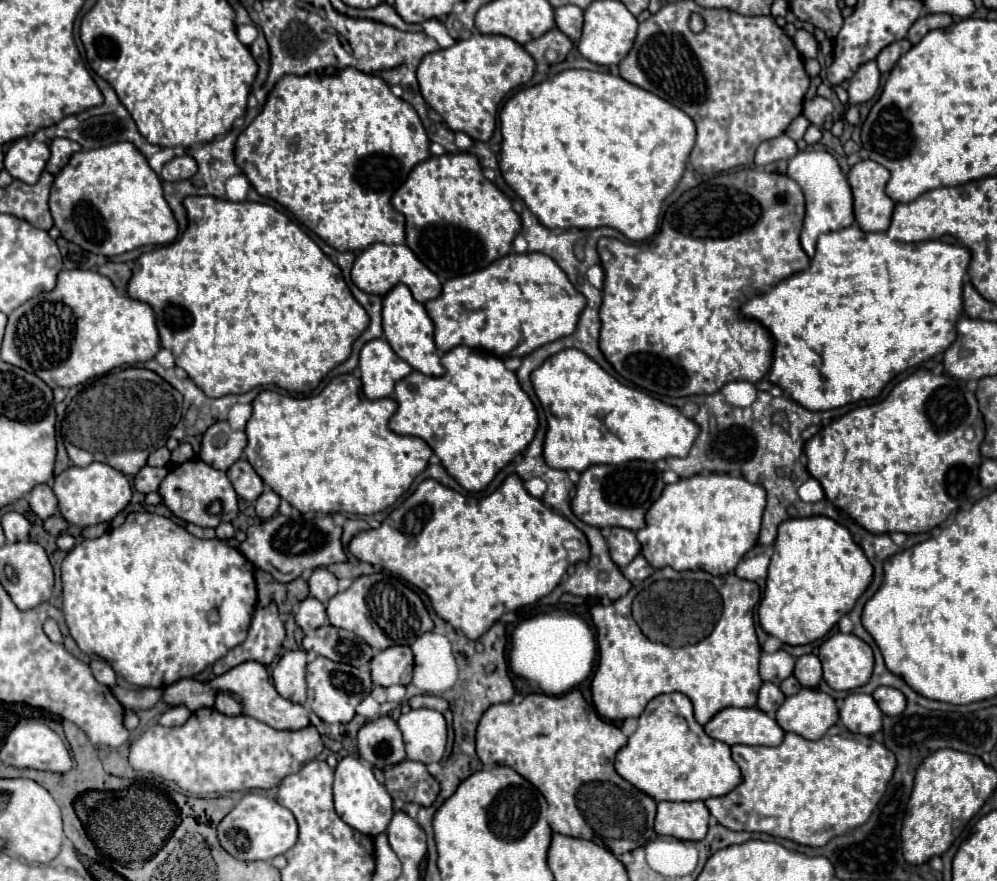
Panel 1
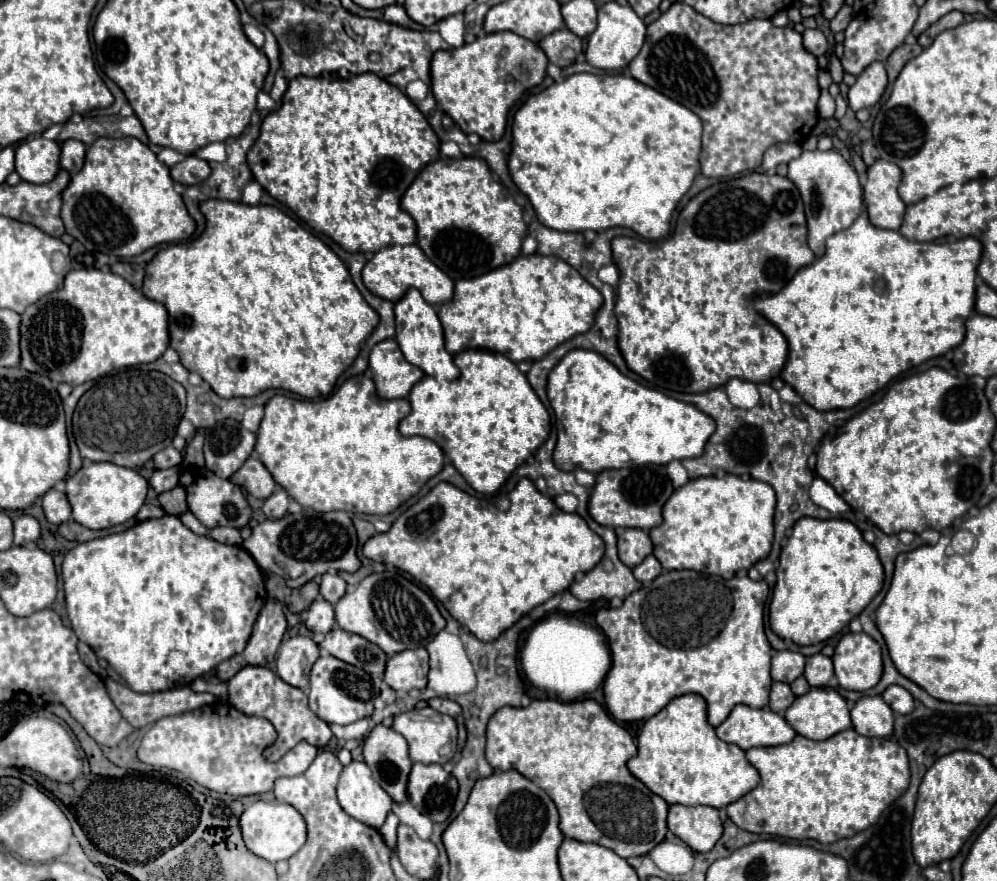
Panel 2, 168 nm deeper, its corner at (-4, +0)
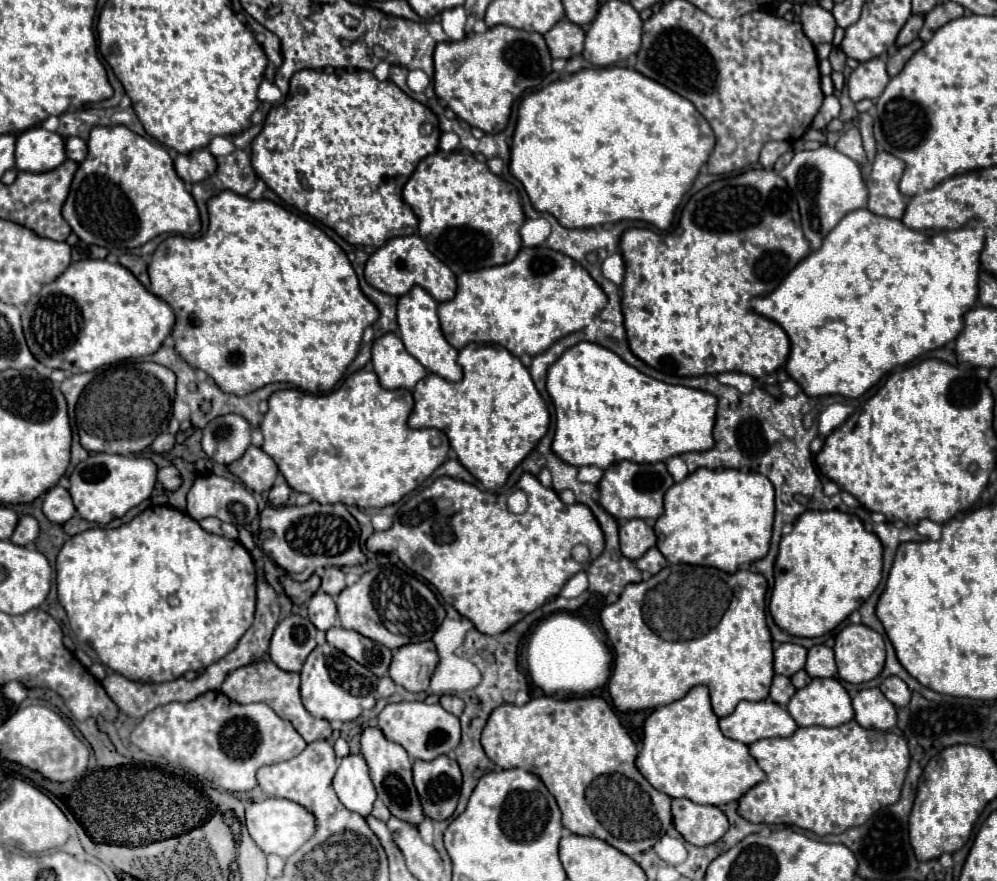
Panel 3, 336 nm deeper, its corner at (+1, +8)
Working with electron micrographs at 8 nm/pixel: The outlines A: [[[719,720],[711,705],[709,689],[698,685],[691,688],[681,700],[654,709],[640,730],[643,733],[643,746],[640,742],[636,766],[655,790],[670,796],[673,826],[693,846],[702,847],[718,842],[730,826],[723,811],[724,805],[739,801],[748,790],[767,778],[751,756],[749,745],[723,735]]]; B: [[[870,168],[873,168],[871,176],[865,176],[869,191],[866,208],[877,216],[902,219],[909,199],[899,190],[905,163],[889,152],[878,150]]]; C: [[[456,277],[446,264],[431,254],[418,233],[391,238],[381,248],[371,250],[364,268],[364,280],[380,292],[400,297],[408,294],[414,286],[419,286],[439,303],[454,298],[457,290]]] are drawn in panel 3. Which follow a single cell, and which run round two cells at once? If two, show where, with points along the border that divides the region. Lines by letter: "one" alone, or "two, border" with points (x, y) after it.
A: two, border (672, 799), (674, 797), (687, 797), (697, 803), (716, 805), (722, 808)
B: one
C: one

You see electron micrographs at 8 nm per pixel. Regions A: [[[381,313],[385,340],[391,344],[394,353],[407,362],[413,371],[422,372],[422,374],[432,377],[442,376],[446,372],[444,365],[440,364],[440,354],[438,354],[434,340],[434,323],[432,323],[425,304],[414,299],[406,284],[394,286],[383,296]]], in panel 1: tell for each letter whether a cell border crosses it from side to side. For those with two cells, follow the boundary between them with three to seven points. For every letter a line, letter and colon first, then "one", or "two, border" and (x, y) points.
A: one

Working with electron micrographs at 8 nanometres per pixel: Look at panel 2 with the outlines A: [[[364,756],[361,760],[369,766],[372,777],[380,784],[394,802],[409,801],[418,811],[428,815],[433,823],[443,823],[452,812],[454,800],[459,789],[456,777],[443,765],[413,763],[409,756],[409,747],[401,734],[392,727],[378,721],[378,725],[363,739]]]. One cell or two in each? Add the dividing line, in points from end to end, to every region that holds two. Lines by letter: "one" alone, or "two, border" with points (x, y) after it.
A: two, border (413, 763), (407, 775), (407, 800)

